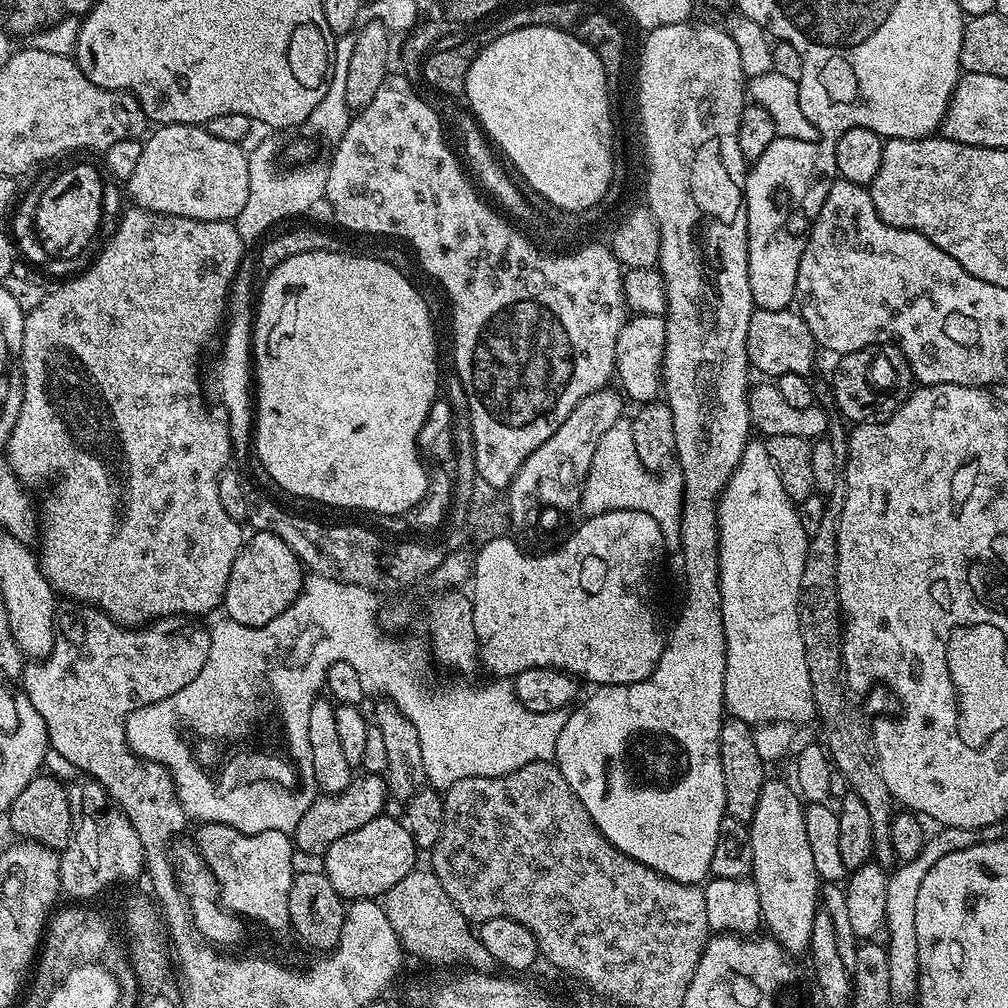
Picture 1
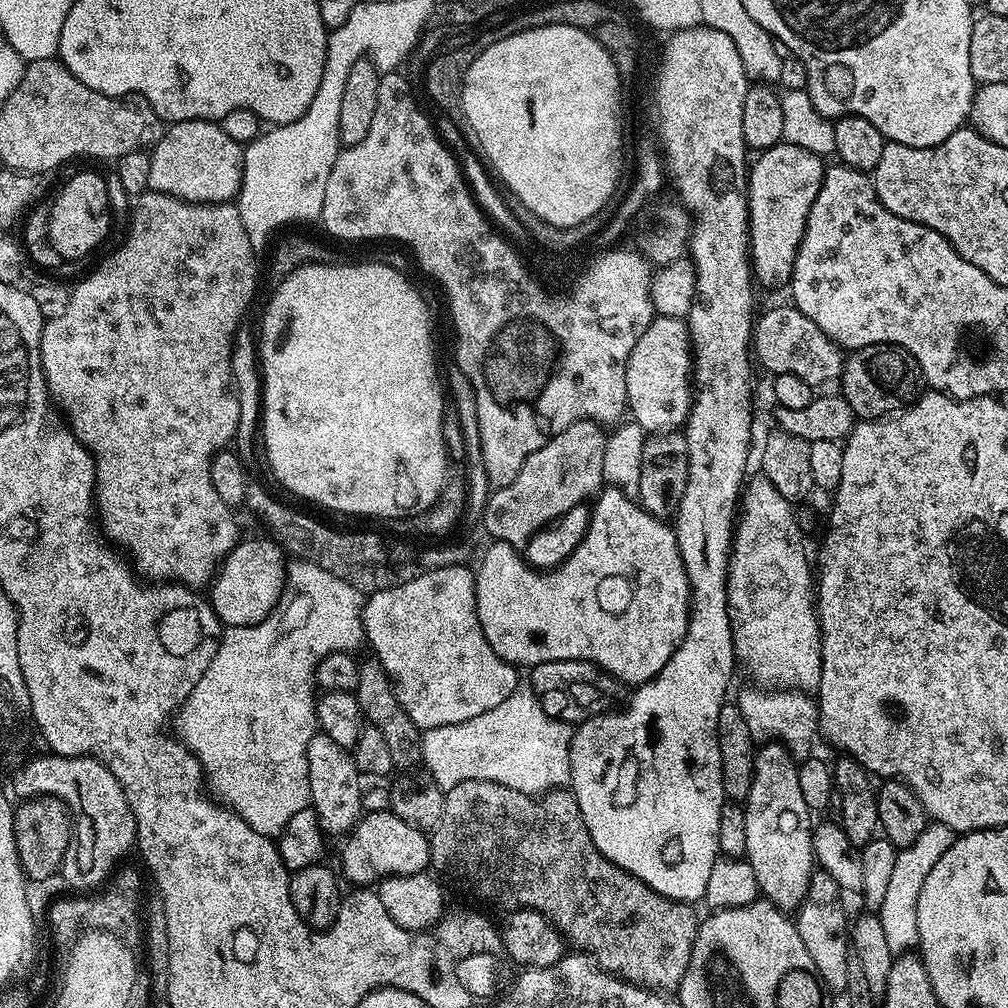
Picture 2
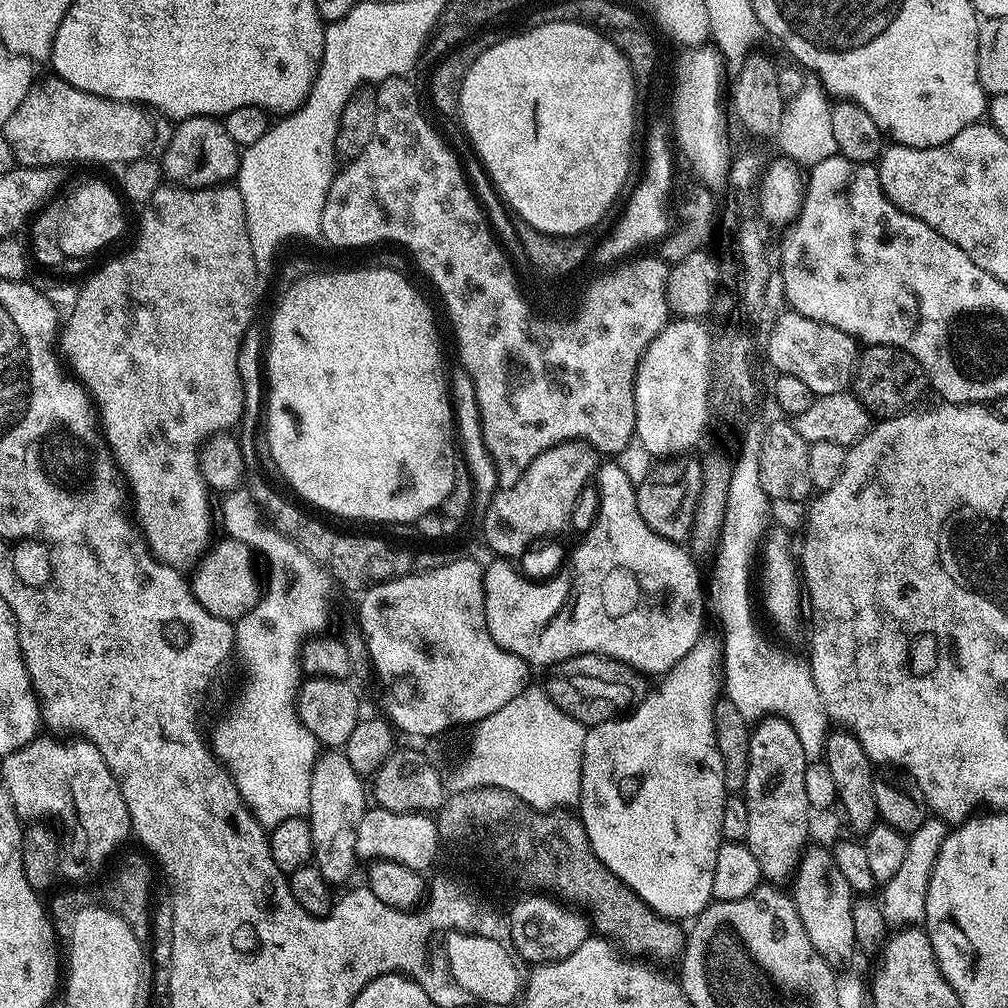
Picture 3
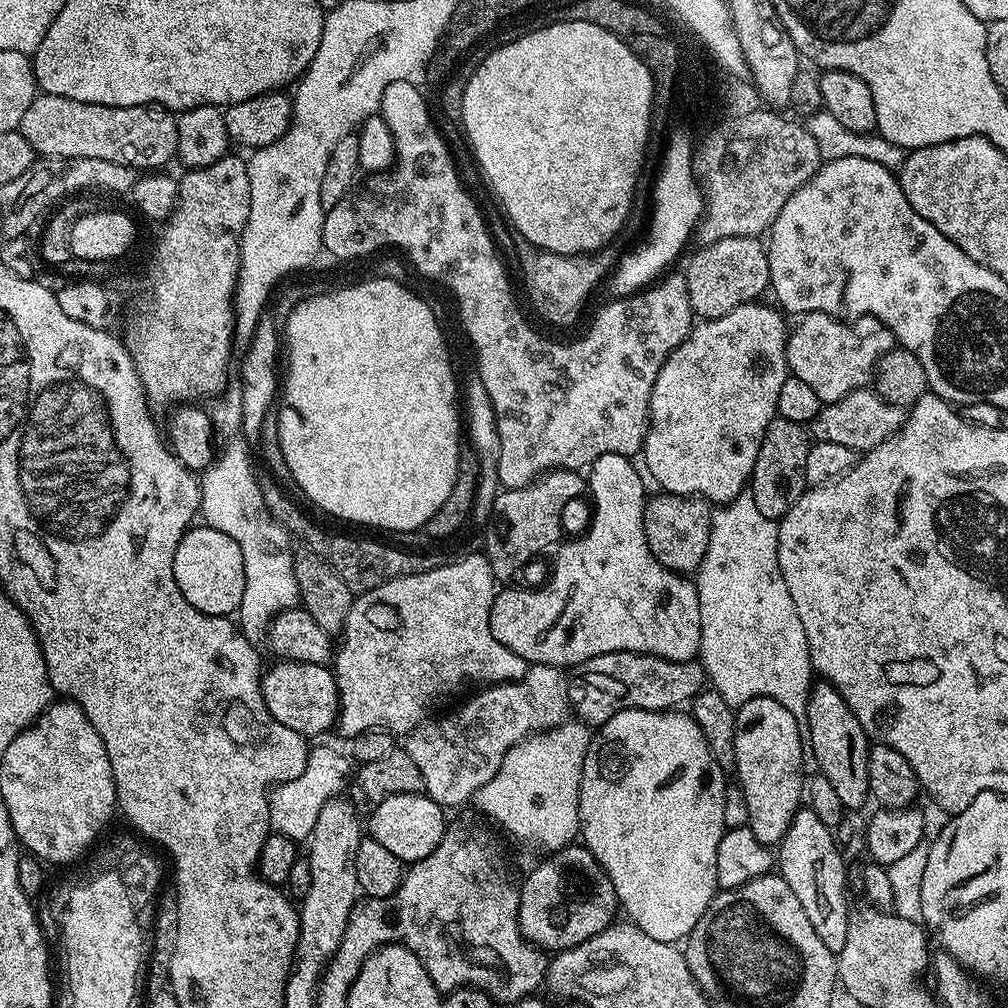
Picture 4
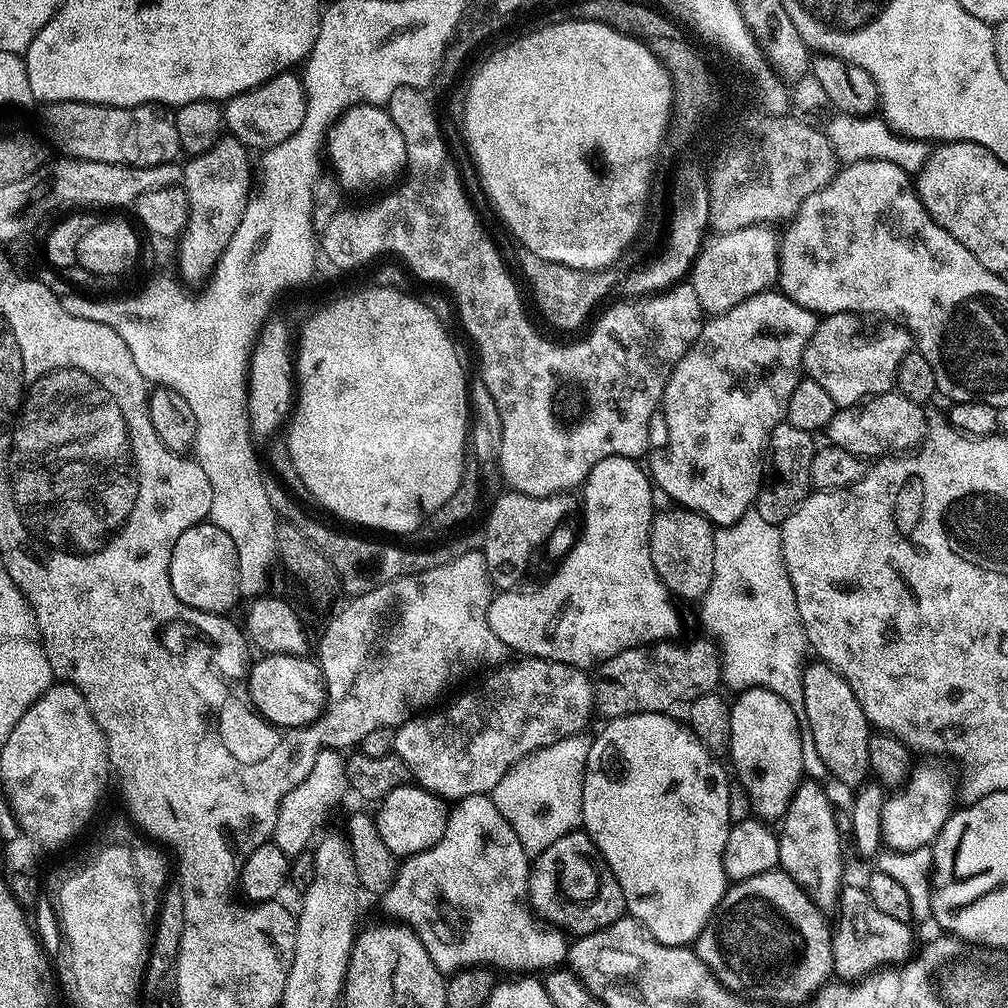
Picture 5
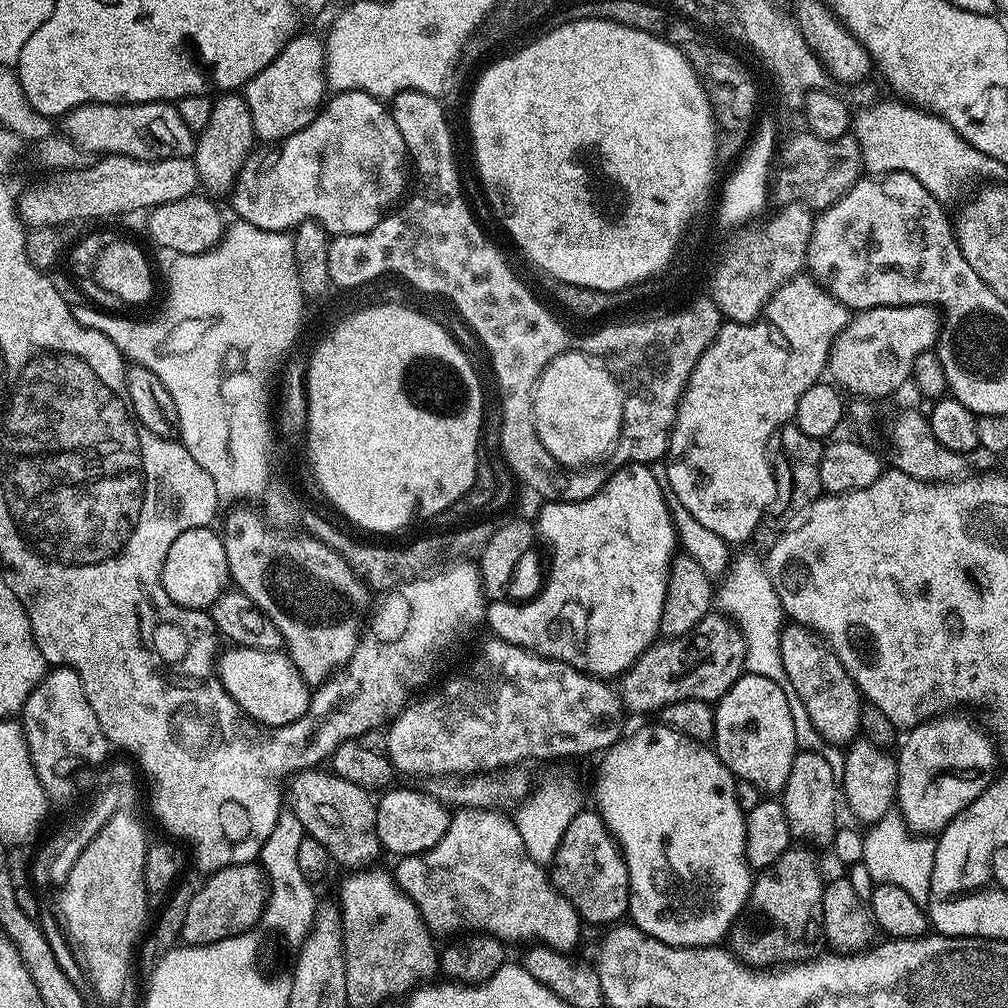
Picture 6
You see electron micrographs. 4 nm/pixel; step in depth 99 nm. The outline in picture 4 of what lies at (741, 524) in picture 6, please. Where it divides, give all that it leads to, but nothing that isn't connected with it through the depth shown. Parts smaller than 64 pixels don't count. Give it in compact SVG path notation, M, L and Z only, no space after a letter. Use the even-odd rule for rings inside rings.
M764 303L740 304L730 314L722 314L722 318L700 320L689 332L687 338L668 355L662 370L658 370L654 390L650 394L650 406L648 407L650 423L648 432L644 436L642 455L646 458L646 466L650 466L650 474L654 474L654 478L658 478L664 492L673 492L675 496L699 496L701 500L707 500L712 506L721 506L730 504L749 487L754 462L758 458L758 446L762 446L766 426L770 426L770 422L777 419L778 393L782 391L782 382L786 382L786 378L790 374L786 362L790 324L784 321L786 316L783 311L777 310L771 303L769 303L770 305Z

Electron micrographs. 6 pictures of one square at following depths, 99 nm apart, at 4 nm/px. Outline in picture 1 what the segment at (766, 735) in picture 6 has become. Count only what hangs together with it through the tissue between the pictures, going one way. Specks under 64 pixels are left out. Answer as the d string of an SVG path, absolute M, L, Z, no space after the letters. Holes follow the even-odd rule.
M765 779L762 794L758 794L758 806L754 810L748 824L748 837L752 851L752 885L758 890L760 903L760 919L763 927L768 927L767 935L777 940L780 947L789 954L807 953L810 942L810 930L814 928L814 918L821 899L822 881L816 875L813 855L806 838L806 822L804 821L805 805L798 795L797 789L784 780Z

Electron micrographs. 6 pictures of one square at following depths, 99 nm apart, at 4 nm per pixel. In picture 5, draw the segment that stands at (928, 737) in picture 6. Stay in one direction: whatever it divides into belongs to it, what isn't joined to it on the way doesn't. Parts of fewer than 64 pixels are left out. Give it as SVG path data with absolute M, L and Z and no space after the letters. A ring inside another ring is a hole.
M920 764L909 772L907 779L885 799L882 806L883 843L894 852L909 852L919 848L927 848L935 841L936 835L946 826L952 816L954 805L958 800L958 788L952 785L952 776L940 764Z

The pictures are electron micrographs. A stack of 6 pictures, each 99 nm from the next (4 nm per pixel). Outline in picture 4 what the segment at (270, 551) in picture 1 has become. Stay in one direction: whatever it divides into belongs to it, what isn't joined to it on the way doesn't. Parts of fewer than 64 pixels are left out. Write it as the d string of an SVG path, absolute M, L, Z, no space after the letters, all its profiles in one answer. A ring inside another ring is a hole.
M207 526L189 527L184 537L178 542L178 550L174 550L174 578L178 582L178 590L202 614L231 617L239 609L242 602L242 590L246 590L246 570L242 566L242 550L238 550L238 542L234 538L222 534L222 530L214 530Z

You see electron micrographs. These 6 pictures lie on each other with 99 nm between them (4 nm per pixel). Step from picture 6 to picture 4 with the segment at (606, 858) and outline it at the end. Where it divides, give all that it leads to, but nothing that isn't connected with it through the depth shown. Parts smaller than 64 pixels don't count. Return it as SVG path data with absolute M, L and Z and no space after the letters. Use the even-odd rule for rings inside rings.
M583 843L555 849L525 880L519 881L518 922L524 939L548 954L578 946L606 930L618 916L614 882Z

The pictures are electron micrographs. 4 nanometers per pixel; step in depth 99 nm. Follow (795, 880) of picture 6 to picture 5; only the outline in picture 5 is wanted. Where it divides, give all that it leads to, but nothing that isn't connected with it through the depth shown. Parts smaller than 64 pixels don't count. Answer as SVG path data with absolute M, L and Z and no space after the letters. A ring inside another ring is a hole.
M773 870L766 874L758 874L754 878L746 878L745 880L737 880L724 893L722 902L716 907L716 915L708 921L704 929L700 931L699 936L694 941L694 951L696 957L701 960L711 972L716 975L722 983L731 989L732 992L741 994L751 994L757 1001L760 1000L777 1000L780 1004L796 1004L799 1005L802 1001L810 998L824 983L829 981L833 975L832 970L832 928L824 921L825 913L820 909L814 901L806 894L806 890L802 888L794 880L790 878L790 874L786 874L782 870Z

